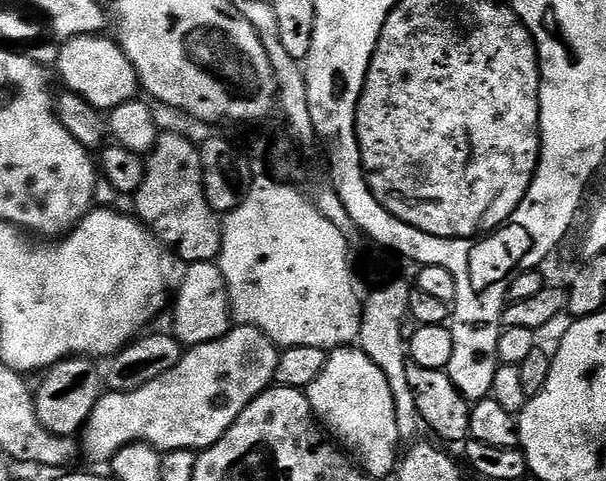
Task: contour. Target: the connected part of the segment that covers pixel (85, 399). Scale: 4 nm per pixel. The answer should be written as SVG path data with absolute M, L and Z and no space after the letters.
M87 356L63 358L43 371L41 378L44 379L41 380L40 387L35 387L34 397L42 428L46 428L46 432L54 432L59 438L79 435L102 393L101 367Z

